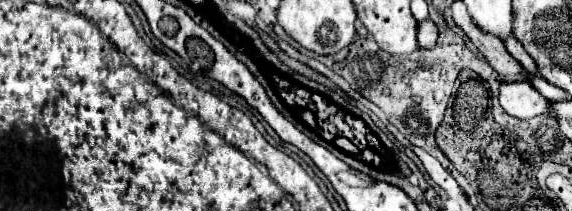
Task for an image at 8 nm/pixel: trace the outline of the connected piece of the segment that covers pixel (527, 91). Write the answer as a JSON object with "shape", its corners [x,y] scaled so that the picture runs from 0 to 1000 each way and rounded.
{"shape":[[[876,389],[872,427],[879,521],[900,559],[921,569],[960,531],[960,483],[921,389]]]}

